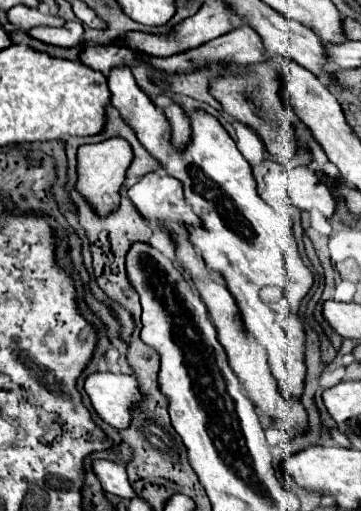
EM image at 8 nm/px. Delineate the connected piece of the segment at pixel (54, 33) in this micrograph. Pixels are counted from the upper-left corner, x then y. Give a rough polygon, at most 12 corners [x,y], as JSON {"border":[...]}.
{"border":[[66,22],[62,28],[32,28],[28,34],[52,46],[72,48],[84,28]]}

